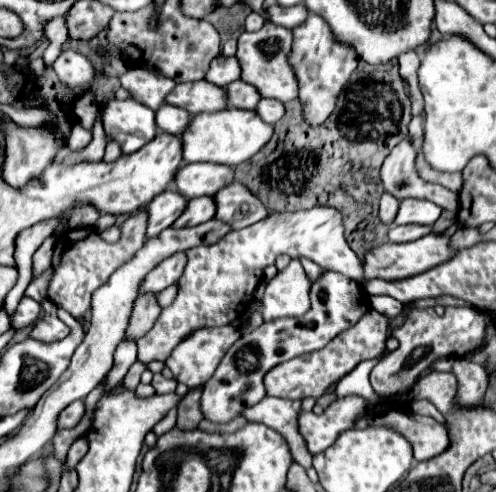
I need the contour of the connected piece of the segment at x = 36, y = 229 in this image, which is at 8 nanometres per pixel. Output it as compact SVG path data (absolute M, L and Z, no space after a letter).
M58 218L56 220L44 220L44 222L38 222L38 224L30 226L30 228L26 228L24 232L18 232L14 258L16 258L19 277L16 285L5 299L5 309L9 318L24 296L26 288L32 282L32 256L34 256L34 252L42 246L42 242L46 238L52 236L52 232L56 230L58 224L60 224Z

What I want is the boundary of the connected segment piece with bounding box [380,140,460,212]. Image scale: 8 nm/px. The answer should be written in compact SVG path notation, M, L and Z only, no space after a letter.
M410 140L400 142L384 160L382 164L382 182L386 192L390 192L394 198L424 198L430 200L446 210L456 212L458 210L458 194L450 192L444 186L428 184L424 182L414 166L416 148Z

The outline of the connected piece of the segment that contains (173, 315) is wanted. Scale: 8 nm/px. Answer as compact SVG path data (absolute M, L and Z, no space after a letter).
M316 206L300 212L268 212L268 216L242 230L232 230L216 244L188 250L188 264L180 278L176 300L162 310L156 324L142 336L138 344L138 360L166 360L172 350L192 332L212 326L226 326L236 320L242 308L254 300L254 292L262 282L266 266L274 264L280 254L292 258L306 256L326 270L340 272L350 280L360 280L362 260L352 252L344 238L342 214L332 206Z

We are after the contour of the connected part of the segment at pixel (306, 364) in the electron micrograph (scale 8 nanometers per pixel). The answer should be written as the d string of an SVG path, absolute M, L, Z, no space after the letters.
M370 308L352 328L340 332L332 340L332 344L328 344L326 348L322 348L318 352L296 356L296 358L288 360L288 362L282 362L282 364L274 366L264 376L264 386L266 386L268 396L286 398L286 400L304 400L304 398L318 400L320 396L326 394L326 390L332 384L340 382L360 362L384 356L386 354L388 330L390 330L390 318L384 316L384 314L380 314L380 312L376 312L374 308Z

